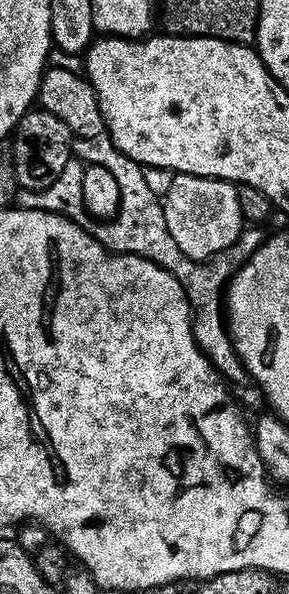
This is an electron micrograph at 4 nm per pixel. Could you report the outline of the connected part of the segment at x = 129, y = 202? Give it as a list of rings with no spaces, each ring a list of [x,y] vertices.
[[[108,134],[91,141],[75,139],[73,152],[79,159],[70,160],[68,166],[64,168],[64,173],[57,179],[56,185],[50,186],[48,190],[42,192],[21,189],[16,201],[17,207],[22,210],[63,215],[75,224],[83,225],[88,213],[84,202],[86,166],[85,163],[80,162],[81,157],[92,158],[88,160],[91,160],[93,165],[106,168],[120,187],[121,206],[117,216],[111,222],[98,224],[96,225],[98,227],[93,228],[94,238],[100,241],[111,255],[144,257],[145,260],[152,261],[172,273],[190,300],[190,310],[194,321],[194,341],[198,343],[198,349],[205,354],[208,363],[220,373],[227,385],[233,386],[235,389],[238,387],[242,392],[248,391],[249,388],[252,388],[252,377],[242,364],[242,359],[238,357],[238,351],[234,348],[234,342],[224,323],[224,293],[227,291],[230,281],[246,265],[247,260],[262,247],[264,243],[263,229],[254,226],[243,231],[236,246],[232,246],[226,252],[221,252],[207,264],[190,260],[177,246],[175,238],[168,230],[165,207],[160,198],[152,193],[141,165],[124,155]]]

